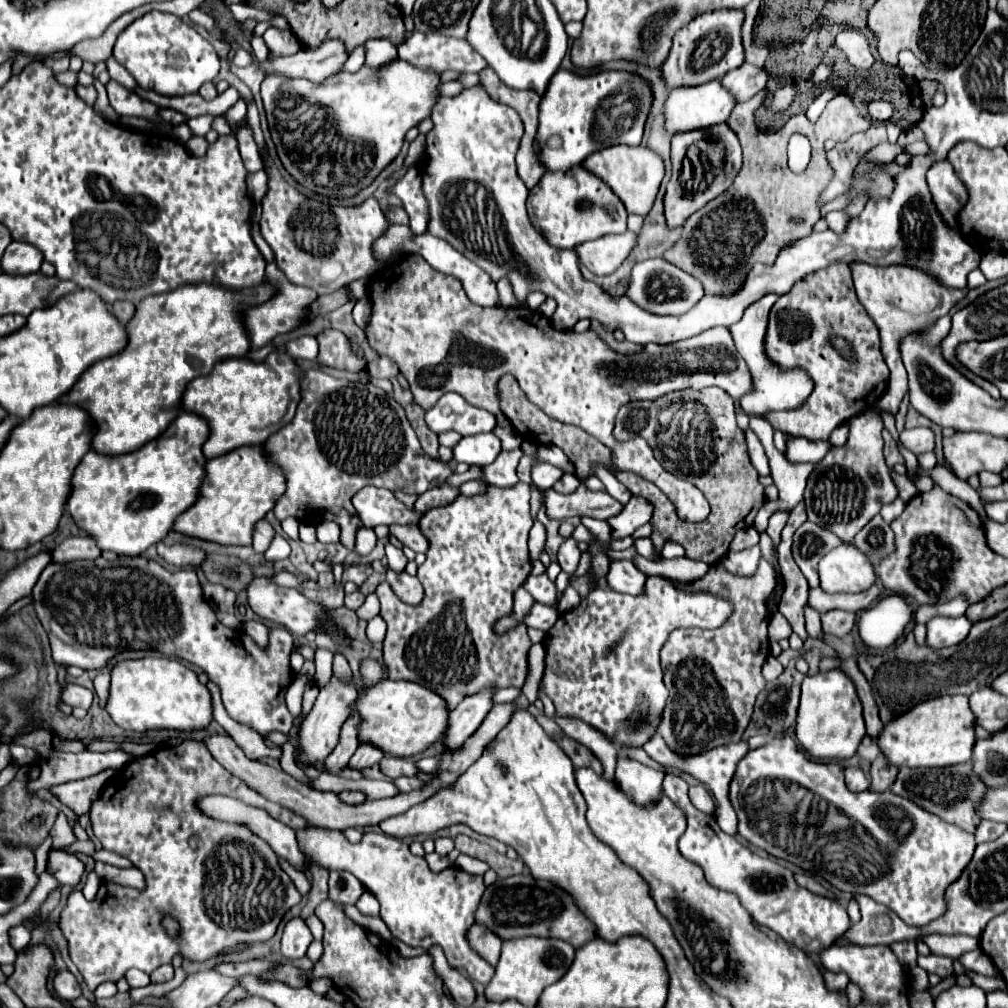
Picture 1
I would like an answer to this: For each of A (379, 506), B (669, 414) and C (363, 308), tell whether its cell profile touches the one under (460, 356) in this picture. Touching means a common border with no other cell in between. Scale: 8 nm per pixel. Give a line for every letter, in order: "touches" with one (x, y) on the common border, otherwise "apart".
A: apart
B: touches (657, 457)
C: touches (371, 313)

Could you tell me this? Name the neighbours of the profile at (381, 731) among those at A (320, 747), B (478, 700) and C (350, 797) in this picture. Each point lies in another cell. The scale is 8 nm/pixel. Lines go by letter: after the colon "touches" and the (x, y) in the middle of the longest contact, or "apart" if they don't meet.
A: touches (354, 700)
B: touches (446, 726)
C: apart

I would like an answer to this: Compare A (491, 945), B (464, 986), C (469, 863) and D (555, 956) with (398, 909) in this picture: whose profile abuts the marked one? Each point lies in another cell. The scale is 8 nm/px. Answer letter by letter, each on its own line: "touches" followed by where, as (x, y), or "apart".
A: touches (475, 951)
B: touches (449, 962)
C: touches (466, 870)
D: touches (492, 975)

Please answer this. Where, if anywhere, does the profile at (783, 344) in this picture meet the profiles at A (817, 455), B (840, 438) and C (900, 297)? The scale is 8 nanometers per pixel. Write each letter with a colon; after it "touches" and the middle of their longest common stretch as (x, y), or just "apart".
A: touches (804, 436)
B: touches (835, 428)
C: touches (869, 316)

